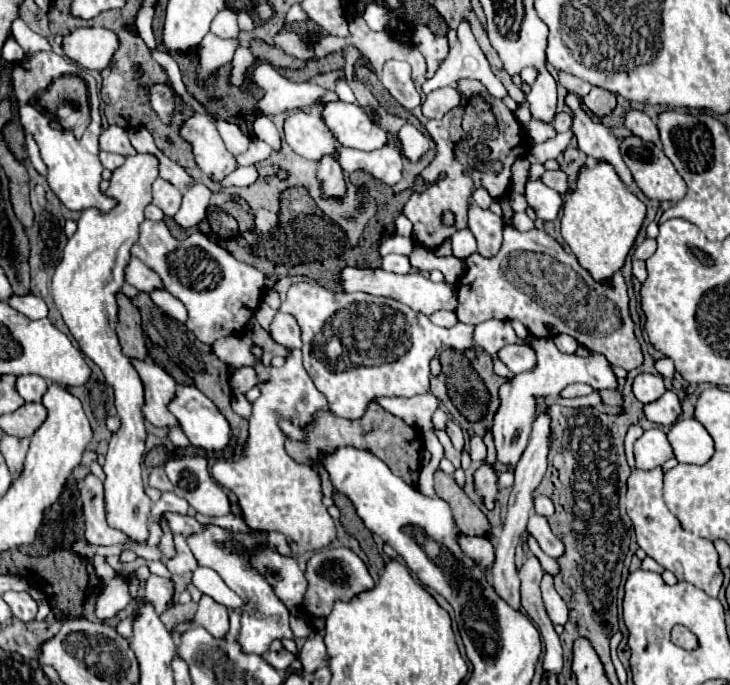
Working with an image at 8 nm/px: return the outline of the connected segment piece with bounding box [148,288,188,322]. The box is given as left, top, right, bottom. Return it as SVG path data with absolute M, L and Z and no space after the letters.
M154 288L154 290L150 290L148 294L150 294L152 302L154 302L160 310L164 310L168 316L176 318L178 322L186 322L186 314L188 314L188 312L186 312L184 304L182 304L180 300L176 300L172 294L168 294L168 292L162 290L162 288Z

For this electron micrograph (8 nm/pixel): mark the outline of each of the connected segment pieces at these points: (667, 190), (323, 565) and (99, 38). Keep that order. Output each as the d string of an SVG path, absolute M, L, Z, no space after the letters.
M628 136L620 142L620 152L622 152L622 158L626 162L626 166L630 168L632 176L634 176L634 182L638 184L638 188L648 196L648 198L654 198L654 200L668 200L668 202L678 202L684 198L686 194L686 184L682 180L682 176L674 170L672 162L666 158L666 154L662 152L662 148L658 148L656 144L652 142L644 142L642 138L638 136Z
M322 548L306 564L308 590L304 598L304 610L314 622L314 628L324 628L324 618L330 614L336 600L350 600L354 594L374 586L366 564L350 548Z
M76 28L64 36L62 50L88 70L104 70L118 50L118 38L106 28Z

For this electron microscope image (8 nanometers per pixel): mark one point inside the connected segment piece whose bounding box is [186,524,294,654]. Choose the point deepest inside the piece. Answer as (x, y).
(264, 617)

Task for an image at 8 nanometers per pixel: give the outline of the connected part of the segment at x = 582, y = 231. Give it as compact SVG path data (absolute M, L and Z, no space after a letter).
M596 160L582 164L574 190L562 208L562 238L578 258L578 262L592 274L594 280L606 282L624 264L636 234L646 216L646 206L620 180L612 164Z

